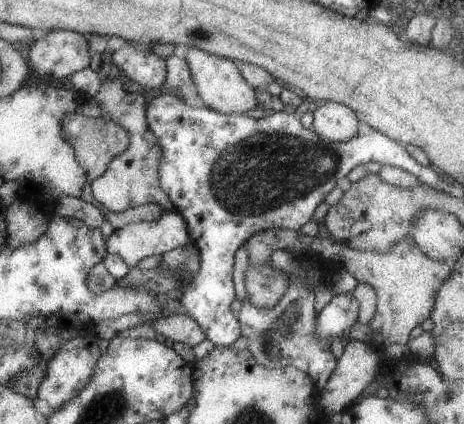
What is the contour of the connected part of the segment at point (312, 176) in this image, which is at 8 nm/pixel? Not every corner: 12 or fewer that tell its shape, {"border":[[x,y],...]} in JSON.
{"border":[[146,105],[157,183],[199,271],[181,313],[214,346],[237,248],[299,230],[353,167],[430,166],[375,130],[333,143],[293,114]]}

